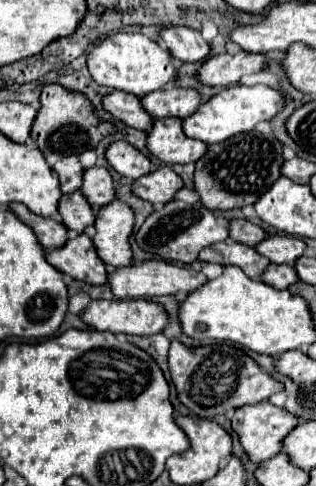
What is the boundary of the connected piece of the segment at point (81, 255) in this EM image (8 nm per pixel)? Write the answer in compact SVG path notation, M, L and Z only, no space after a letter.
M79 234L77 238L67 240L61 248L47 252L47 262L73 280L87 280L87 284L107 282L105 264L101 262L101 258L97 258L95 246L85 234Z

